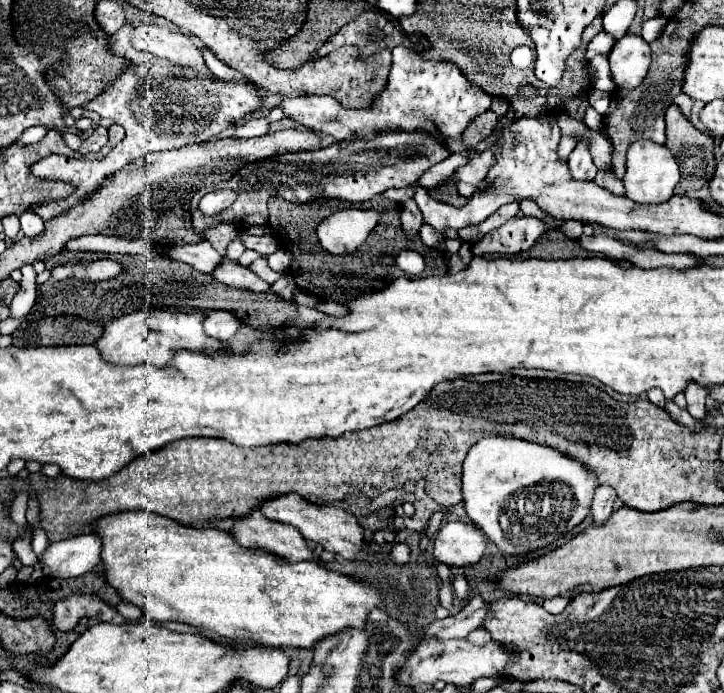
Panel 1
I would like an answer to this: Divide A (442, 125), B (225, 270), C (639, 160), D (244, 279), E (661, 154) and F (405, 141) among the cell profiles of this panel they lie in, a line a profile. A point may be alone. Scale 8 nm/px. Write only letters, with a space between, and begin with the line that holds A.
A
B D
C E
F

